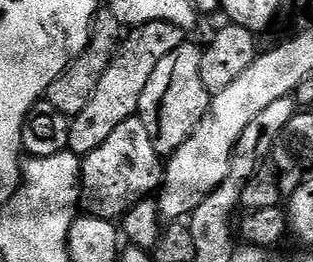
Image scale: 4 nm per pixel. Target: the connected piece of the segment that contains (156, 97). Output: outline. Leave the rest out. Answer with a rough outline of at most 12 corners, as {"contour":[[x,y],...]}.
{"contour":[[201,44],[156,63],[137,116],[169,159],[210,106]]}

